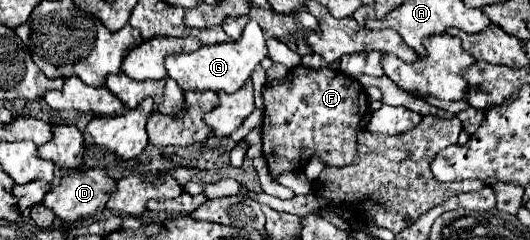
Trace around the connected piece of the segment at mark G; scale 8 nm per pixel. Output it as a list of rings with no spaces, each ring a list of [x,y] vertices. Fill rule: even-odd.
[[[247,22],[243,34],[235,42],[223,42],[223,44],[213,44],[213,46],[201,46],[195,52],[181,52],[181,54],[167,54],[165,58],[165,70],[169,78],[173,78],[185,92],[187,90],[225,90],[225,92],[235,92],[243,86],[243,82],[251,76],[255,66],[267,56],[267,46],[265,46],[265,36],[263,30],[259,28],[257,22]]]

